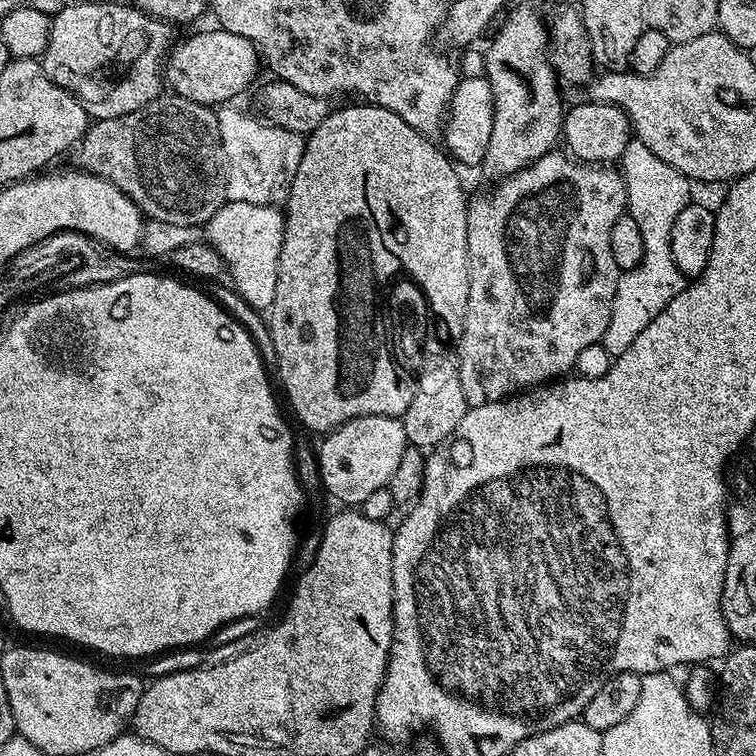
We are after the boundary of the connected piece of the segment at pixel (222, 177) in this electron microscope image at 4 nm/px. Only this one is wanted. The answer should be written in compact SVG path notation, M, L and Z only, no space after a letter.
M162 94L142 110L89 123L74 155L79 171L118 186L148 220L204 226L226 203L227 174L215 111L175 94Z

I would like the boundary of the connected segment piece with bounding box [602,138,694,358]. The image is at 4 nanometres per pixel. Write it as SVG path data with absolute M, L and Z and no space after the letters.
M630 140L619 158L618 171L626 186L626 215L638 222L638 231L642 233L642 262L621 271L618 290L614 290L614 307L610 310L610 323L602 341L605 350L614 358L630 350L634 338L638 338L686 286L686 277L674 266L674 254L670 254L670 230L678 214L694 200L693 181L674 170L674 166L666 166L666 162L641 140Z

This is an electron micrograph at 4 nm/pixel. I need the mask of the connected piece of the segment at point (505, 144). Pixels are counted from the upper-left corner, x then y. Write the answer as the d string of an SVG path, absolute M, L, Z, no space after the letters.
M514 8L503 17L504 25L495 29L496 37L489 42L488 48L483 49L484 76L490 82L494 98L494 126L490 130L490 146L486 146L482 171L488 176L496 176L495 178L513 176L518 170L553 151L561 139L566 113L566 103L556 89L556 71L548 61L548 25L545 17L540 17L532 8Z

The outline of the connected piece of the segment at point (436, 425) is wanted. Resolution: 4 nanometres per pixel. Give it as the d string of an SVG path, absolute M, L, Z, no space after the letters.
M429 355L418 369L415 377L416 388L412 391L412 401L402 417L409 445L421 450L435 450L445 443L462 422L469 407L466 394L462 394L462 378L458 374L459 360L455 355Z

